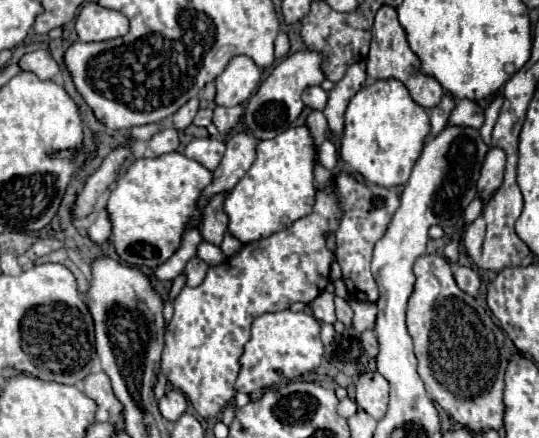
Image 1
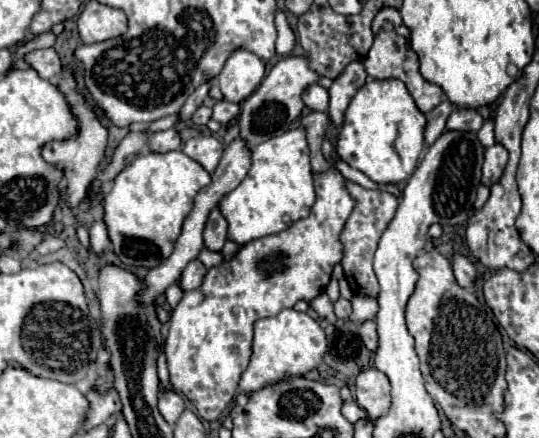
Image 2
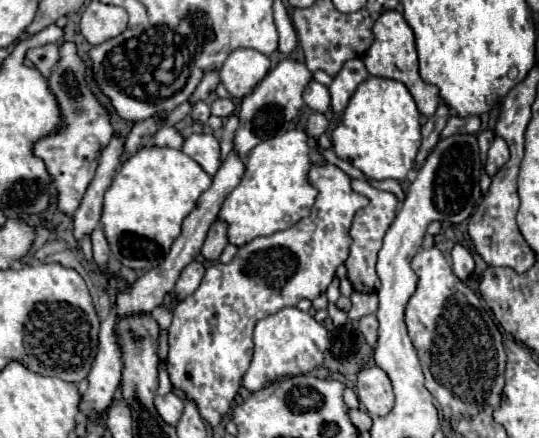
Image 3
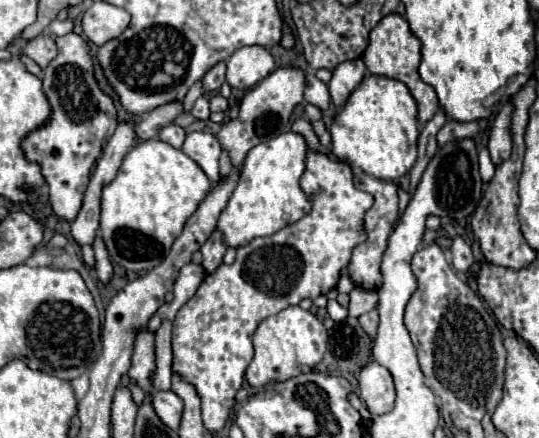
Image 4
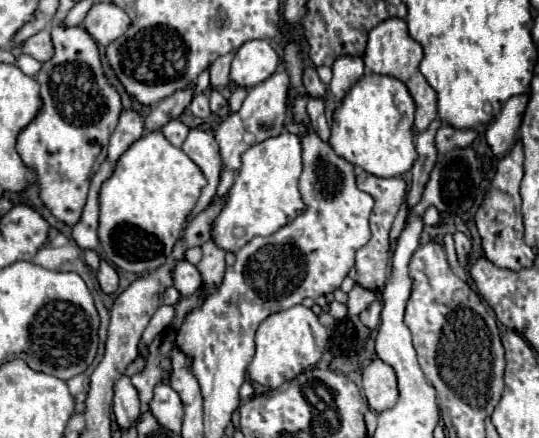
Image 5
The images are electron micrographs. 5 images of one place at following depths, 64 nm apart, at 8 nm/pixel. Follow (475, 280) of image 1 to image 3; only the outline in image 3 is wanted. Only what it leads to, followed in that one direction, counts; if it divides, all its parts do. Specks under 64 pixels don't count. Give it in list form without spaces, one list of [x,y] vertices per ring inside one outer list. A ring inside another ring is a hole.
[[[456,244],[452,250],[452,270],[462,282],[466,282],[468,276],[474,272],[474,260],[470,252],[460,244]]]

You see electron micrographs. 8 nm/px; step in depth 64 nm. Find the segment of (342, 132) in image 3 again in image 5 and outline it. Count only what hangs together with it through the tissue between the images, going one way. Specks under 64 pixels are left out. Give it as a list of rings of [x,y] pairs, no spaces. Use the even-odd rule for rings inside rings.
[[[364,74],[334,112],[330,146],[338,156],[374,176],[392,178],[408,172],[416,160],[414,100],[408,88],[390,76]]]

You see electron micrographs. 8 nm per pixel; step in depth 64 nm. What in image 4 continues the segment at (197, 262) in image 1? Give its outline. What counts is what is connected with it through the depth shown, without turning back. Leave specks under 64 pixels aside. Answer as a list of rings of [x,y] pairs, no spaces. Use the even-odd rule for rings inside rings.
[[[186,264],[184,268],[180,268],[180,274],[178,274],[178,280],[174,284],[174,300],[170,304],[164,304],[158,308],[158,312],[154,314],[154,320],[148,322],[148,328],[150,330],[158,330],[160,328],[160,322],[164,318],[168,320],[174,320],[178,308],[182,308],[198,290],[198,286],[202,284],[204,280],[204,268],[200,264]]]

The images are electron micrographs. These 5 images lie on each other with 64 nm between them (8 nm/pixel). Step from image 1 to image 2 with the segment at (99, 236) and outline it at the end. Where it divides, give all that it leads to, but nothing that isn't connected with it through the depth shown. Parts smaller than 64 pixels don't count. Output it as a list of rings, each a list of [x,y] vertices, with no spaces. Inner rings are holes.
[[[102,220],[94,222],[90,228],[90,246],[94,252],[104,252],[108,246],[110,246],[110,240],[108,240],[108,230],[106,230],[106,224]]]

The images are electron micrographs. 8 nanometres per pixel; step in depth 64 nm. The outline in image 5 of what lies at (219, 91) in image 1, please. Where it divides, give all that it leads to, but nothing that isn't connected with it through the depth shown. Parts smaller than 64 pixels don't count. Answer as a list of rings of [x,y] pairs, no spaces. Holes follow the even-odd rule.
[[[252,40],[242,44],[232,60],[230,82],[236,86],[256,86],[270,78],[278,68],[278,56],[266,40]]]

